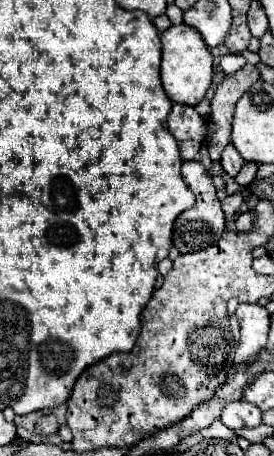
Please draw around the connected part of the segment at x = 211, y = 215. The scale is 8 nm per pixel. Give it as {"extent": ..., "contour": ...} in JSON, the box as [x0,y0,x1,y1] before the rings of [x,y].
{"extent":[173,160,225,254],"contour":[[[189,160],[189,162],[183,162],[183,178],[185,182],[189,184],[189,188],[195,192],[197,196],[197,202],[193,208],[185,210],[183,214],[179,214],[179,218],[175,220],[175,230],[173,230],[173,244],[175,248],[181,252],[181,254],[187,254],[187,252],[197,252],[201,248],[209,248],[211,244],[215,244],[223,230],[225,230],[225,216],[223,216],[223,210],[221,210],[221,202],[217,198],[217,192],[215,192],[215,184],[207,172],[207,168],[197,162],[197,160]]]}

